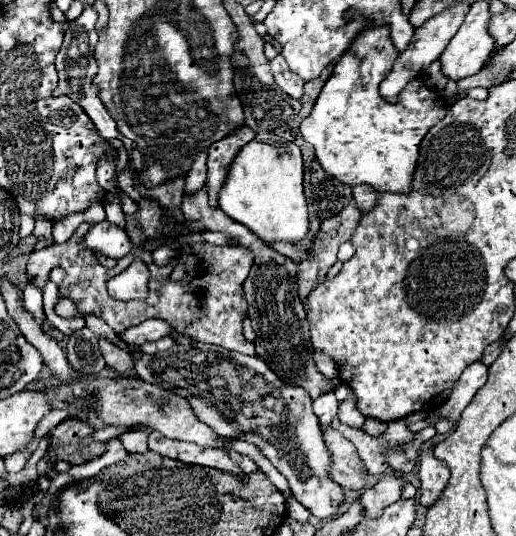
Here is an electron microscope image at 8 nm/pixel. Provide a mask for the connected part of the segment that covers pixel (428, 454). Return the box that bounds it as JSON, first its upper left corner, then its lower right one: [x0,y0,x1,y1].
[417,448,449,506]

